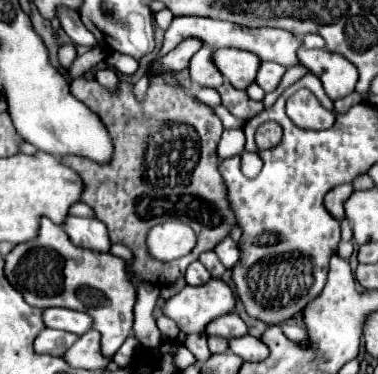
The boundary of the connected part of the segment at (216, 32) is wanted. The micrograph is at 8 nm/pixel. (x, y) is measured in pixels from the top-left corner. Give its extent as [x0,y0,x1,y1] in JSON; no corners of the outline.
[159,16,301,68]

